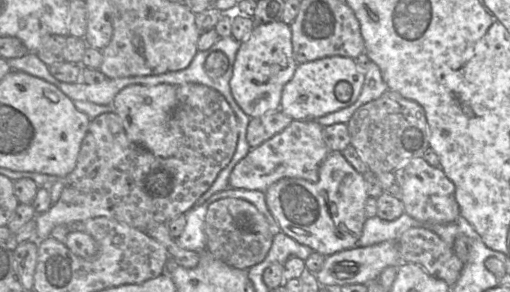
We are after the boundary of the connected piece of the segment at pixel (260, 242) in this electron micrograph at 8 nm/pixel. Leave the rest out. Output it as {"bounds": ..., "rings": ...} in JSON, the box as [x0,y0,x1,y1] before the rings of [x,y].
{"bounds":[204,198,273,270],"rings":[[[223,198],[209,205],[204,222],[206,249],[227,265],[248,270],[261,263],[273,242],[269,223],[252,203],[238,198]]]}

